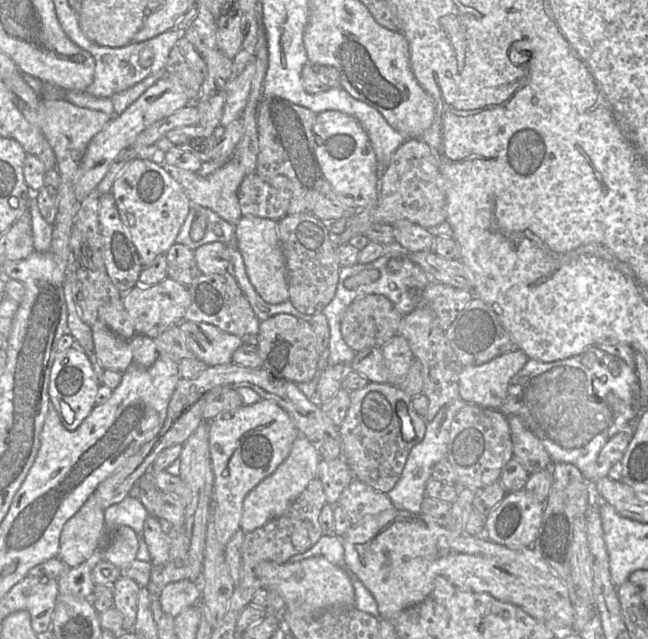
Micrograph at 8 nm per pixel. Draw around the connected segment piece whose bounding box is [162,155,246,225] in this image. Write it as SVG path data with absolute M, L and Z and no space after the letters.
M234 155L222 167L208 176L199 176L196 172L189 172L177 167L162 164L168 173L182 186L187 197L193 205L200 205L213 210L221 218L235 225L243 216L238 201L238 189L244 180L246 173L236 161Z

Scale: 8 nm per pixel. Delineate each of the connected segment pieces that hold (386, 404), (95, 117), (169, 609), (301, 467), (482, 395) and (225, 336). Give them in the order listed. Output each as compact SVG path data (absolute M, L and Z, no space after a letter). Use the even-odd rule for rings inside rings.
M369 382L365 387L351 391L349 396L350 406L348 412L343 423L338 426L343 450L342 459L348 464L355 480L365 483L380 492L388 493L399 481L411 449L423 440L427 422L413 409L411 397L401 387L393 384ZM402 408L408 408L408 414L415 424L416 436L412 441L406 441L402 436L402 421L400 418Z
M38 95L37 97L39 99L39 129L46 137L54 151L57 160L57 168L61 176L61 181L66 183L74 183L79 175L81 162L89 142L109 123L111 116L101 111L78 107L65 100L45 101L41 100Z
M181 580L166 585L159 595L159 602L165 613L175 617L184 609L195 606L201 596L199 583Z
M300 435L293 443L287 459L245 497L240 524L241 530L244 533L254 531L270 520L284 515L306 489L309 482L317 478L317 468L322 459L317 444Z
M518 349L477 366L463 367L459 375L459 398L468 404L497 410L504 402L509 383L529 358Z
M182 321L176 327L183 333L187 346L194 353L196 359L203 362L207 367L231 362L235 350L243 344L239 337L209 323Z

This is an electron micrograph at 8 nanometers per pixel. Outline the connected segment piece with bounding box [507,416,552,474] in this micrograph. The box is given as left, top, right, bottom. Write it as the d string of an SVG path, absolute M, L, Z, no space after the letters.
M509 416L507 420L511 432L513 458L520 462L529 474L548 468L552 464L551 457L526 423L518 416Z

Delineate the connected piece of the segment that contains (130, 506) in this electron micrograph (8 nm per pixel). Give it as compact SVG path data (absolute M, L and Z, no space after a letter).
M126 497L104 510L107 526L127 526L141 535L149 513L138 498Z

